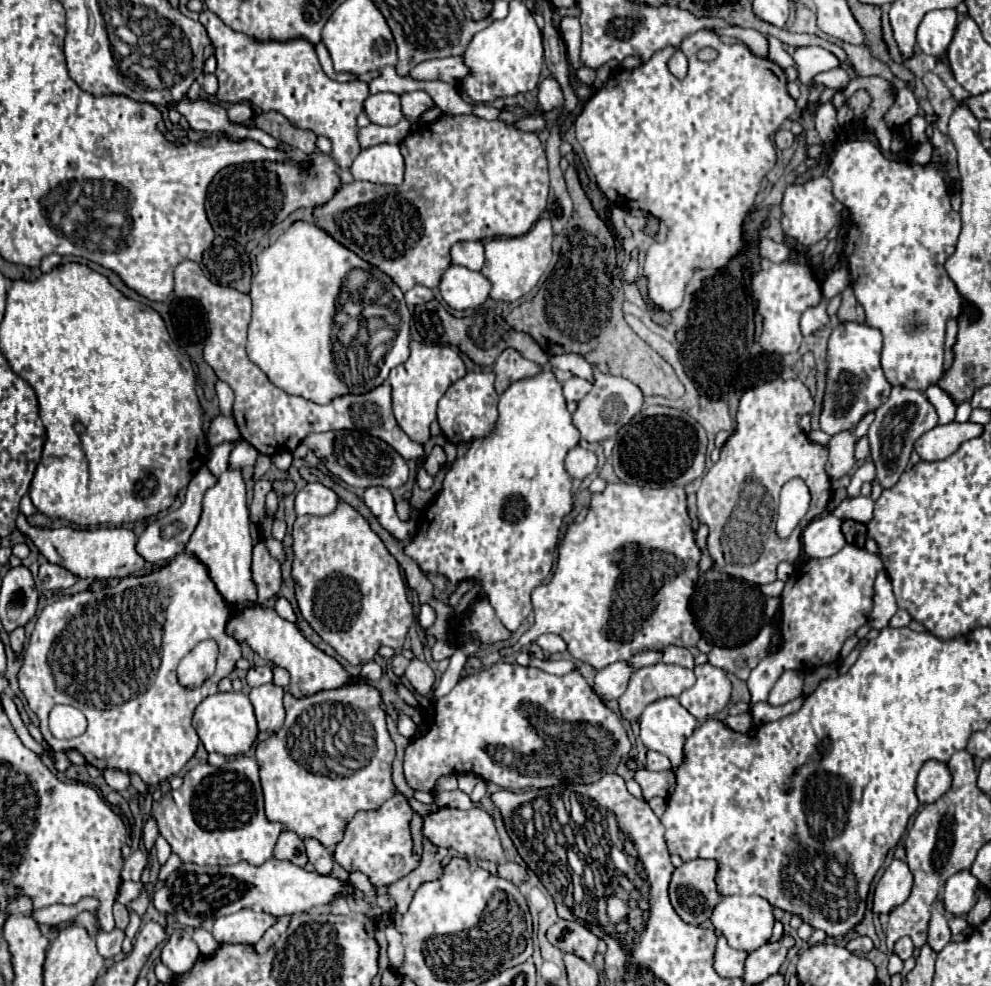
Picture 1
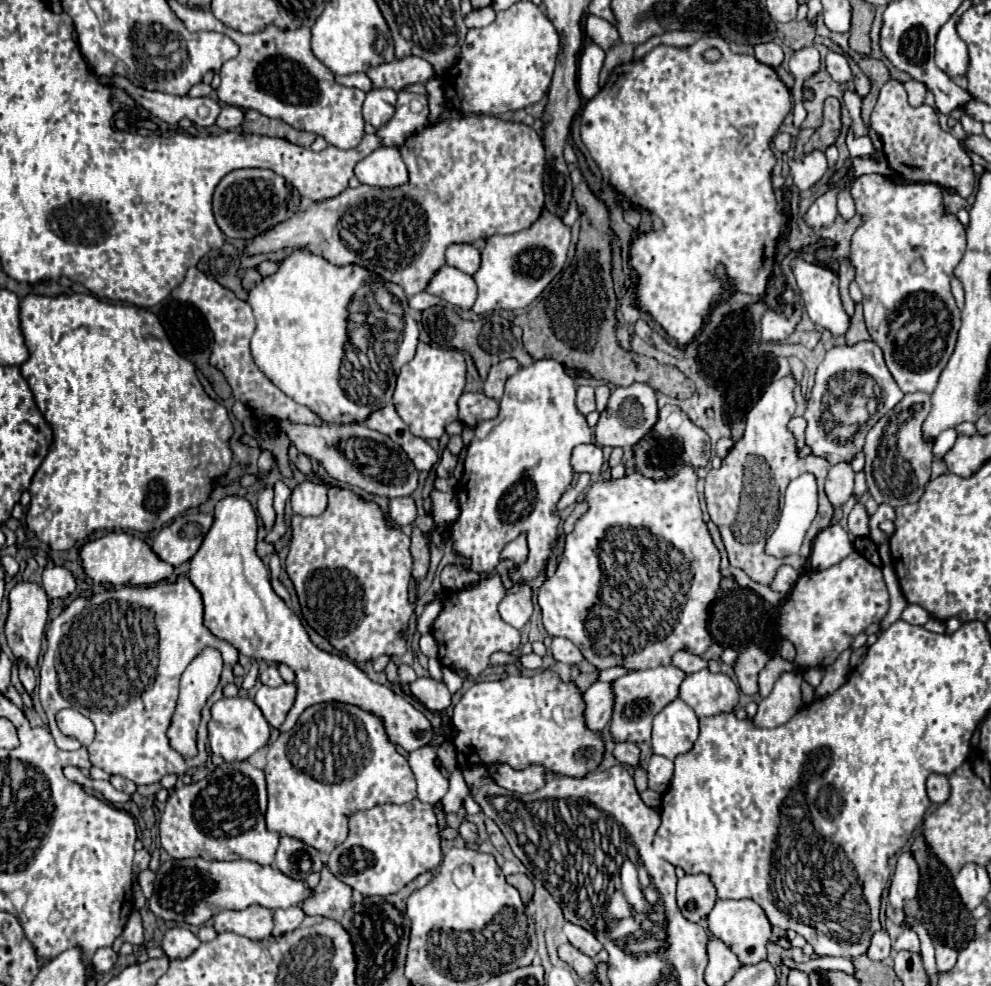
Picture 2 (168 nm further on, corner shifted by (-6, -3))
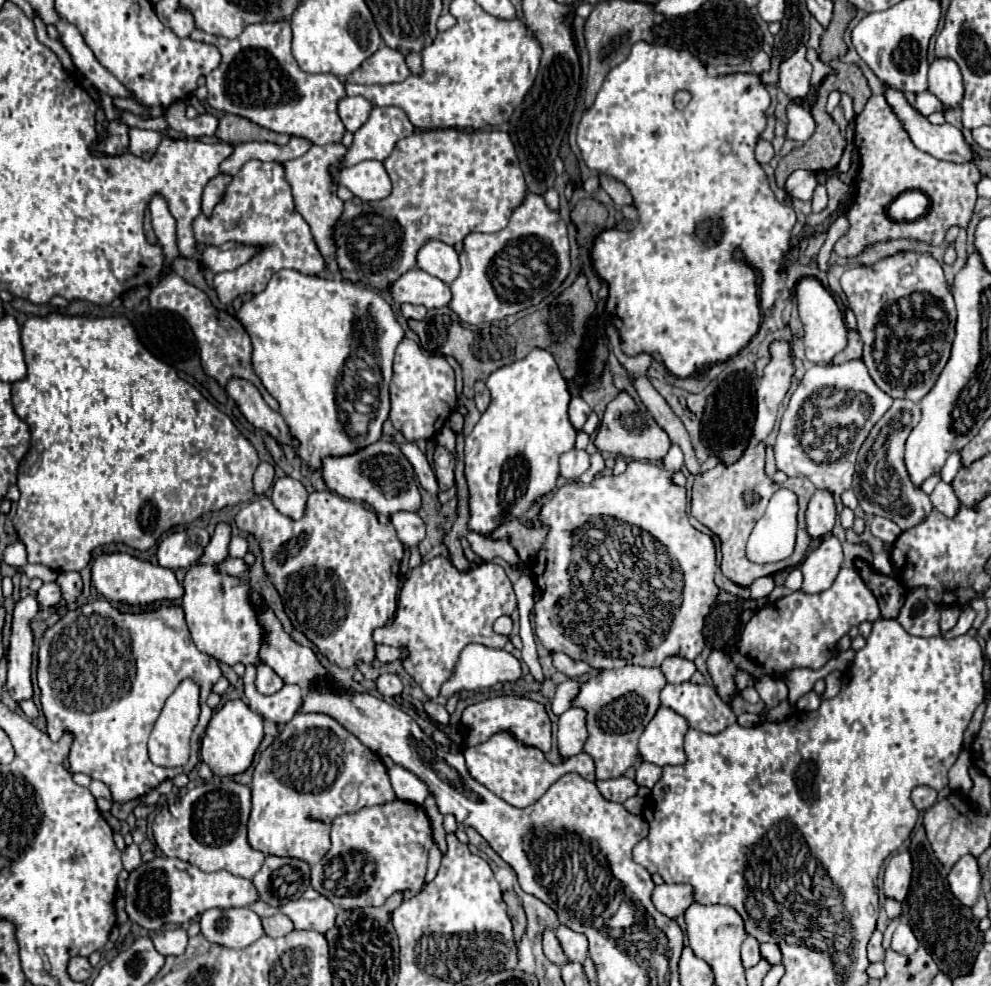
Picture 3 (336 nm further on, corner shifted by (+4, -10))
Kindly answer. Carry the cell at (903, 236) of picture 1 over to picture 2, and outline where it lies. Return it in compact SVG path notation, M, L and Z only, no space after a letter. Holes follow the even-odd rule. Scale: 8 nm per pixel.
M870 174L854 180L850 190L856 210L864 216L864 224L852 236L850 260L864 294L868 332L884 352L886 366L902 392L932 394L960 330L950 278L966 248L964 228L956 216L944 214L938 184L898 184Z

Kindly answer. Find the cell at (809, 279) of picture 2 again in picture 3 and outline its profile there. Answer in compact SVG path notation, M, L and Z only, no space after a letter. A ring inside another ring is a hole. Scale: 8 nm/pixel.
M804 277L796 285L796 301L798 301L800 321L804 325L806 359L812 363L830 363L832 357L846 347L846 323L836 299L818 279Z

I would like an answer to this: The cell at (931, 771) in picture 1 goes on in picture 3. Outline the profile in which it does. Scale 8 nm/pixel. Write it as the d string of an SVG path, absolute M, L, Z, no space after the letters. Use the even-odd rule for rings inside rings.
M916 787L916 789L912 791L912 801L914 801L914 807L916 807L918 811L924 811L924 809L928 809L928 807L934 805L934 801L936 801L936 791L934 791L932 787Z

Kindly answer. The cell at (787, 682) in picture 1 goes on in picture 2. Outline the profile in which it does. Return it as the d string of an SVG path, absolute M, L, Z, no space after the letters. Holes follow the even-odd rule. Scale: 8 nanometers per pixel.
M800 672L780 674L778 680L774 682L772 692L758 704L754 724L760 728L776 728L788 722L802 706L800 684L802 684Z

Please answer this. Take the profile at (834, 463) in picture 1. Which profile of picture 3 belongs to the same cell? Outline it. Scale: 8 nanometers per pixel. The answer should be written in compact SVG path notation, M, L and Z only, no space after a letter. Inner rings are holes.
M818 489L806 509L806 527L812 539L822 537L824 533L832 531L834 521L836 521L836 503L834 495L826 489Z

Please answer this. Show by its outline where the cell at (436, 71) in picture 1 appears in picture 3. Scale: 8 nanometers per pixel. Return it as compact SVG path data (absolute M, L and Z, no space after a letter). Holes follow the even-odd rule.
M380 47L358 71L350 73L346 79L352 83L364 83L364 85L388 85L388 83L402 83L410 77L410 69L406 65L406 59L400 51L394 51L390 47Z

